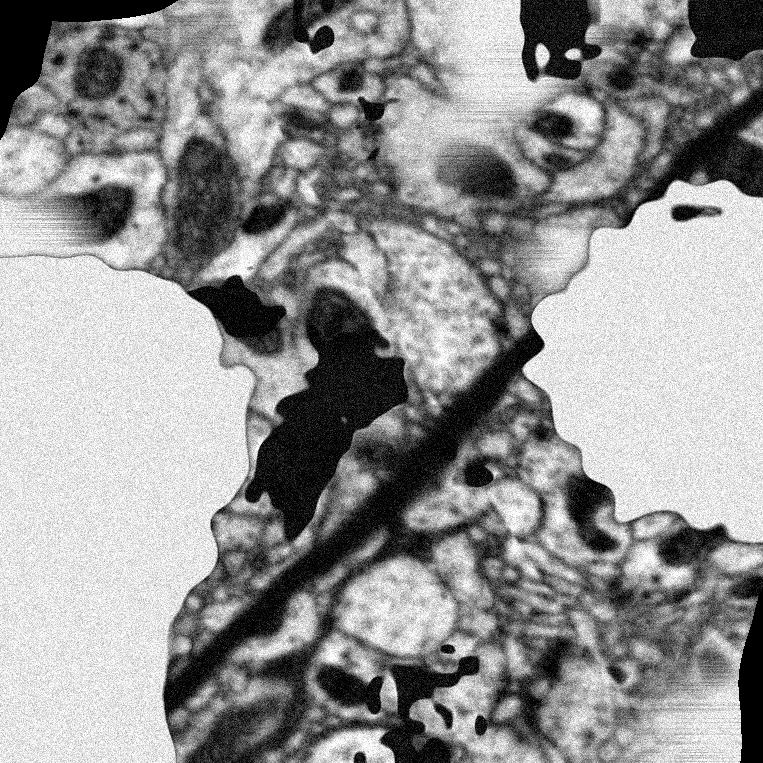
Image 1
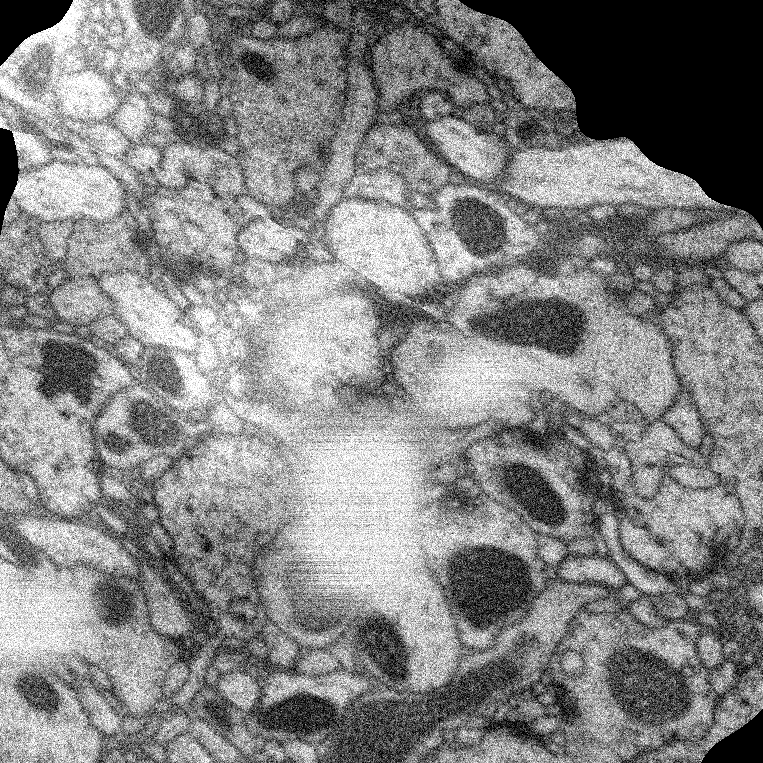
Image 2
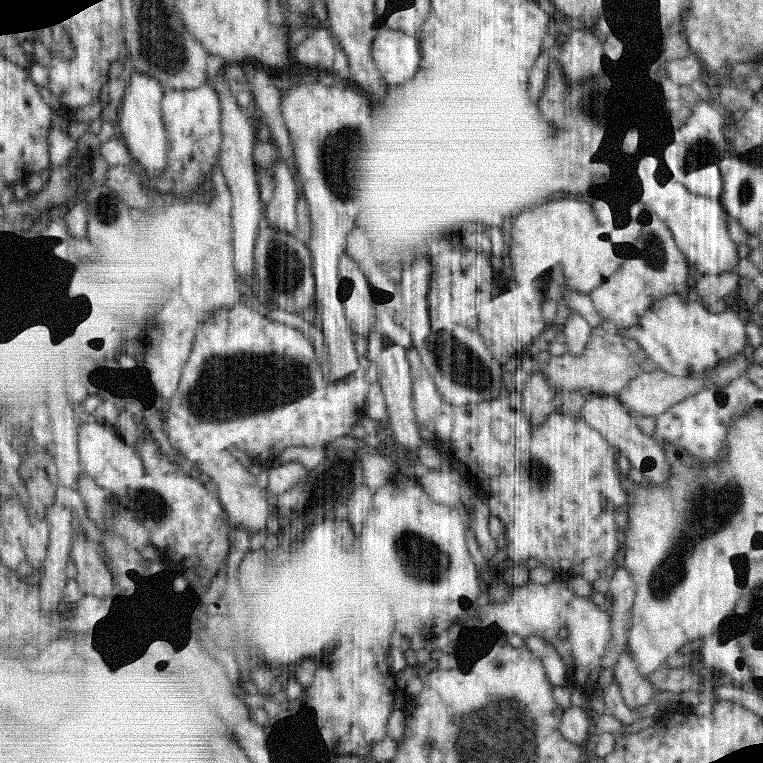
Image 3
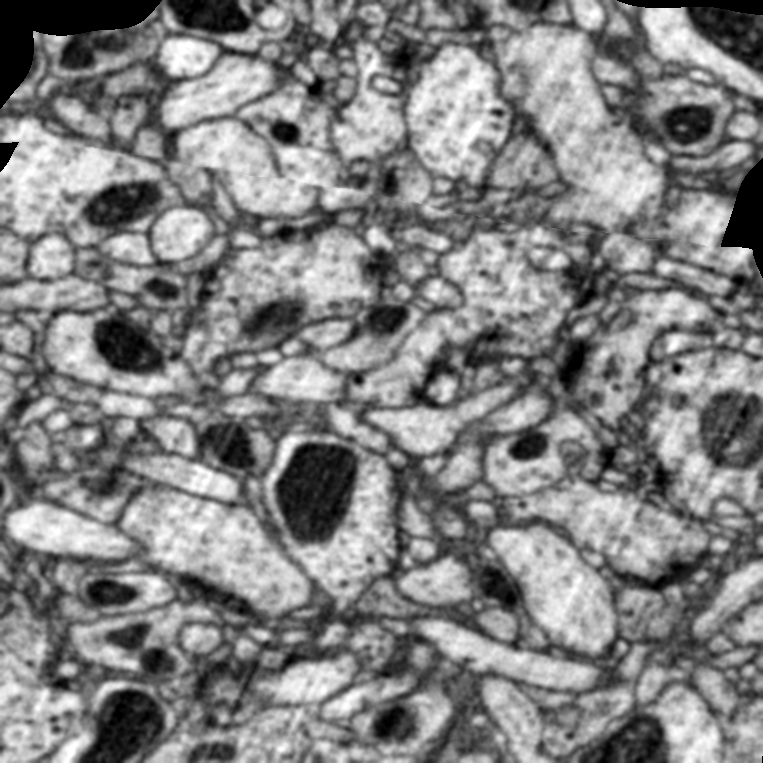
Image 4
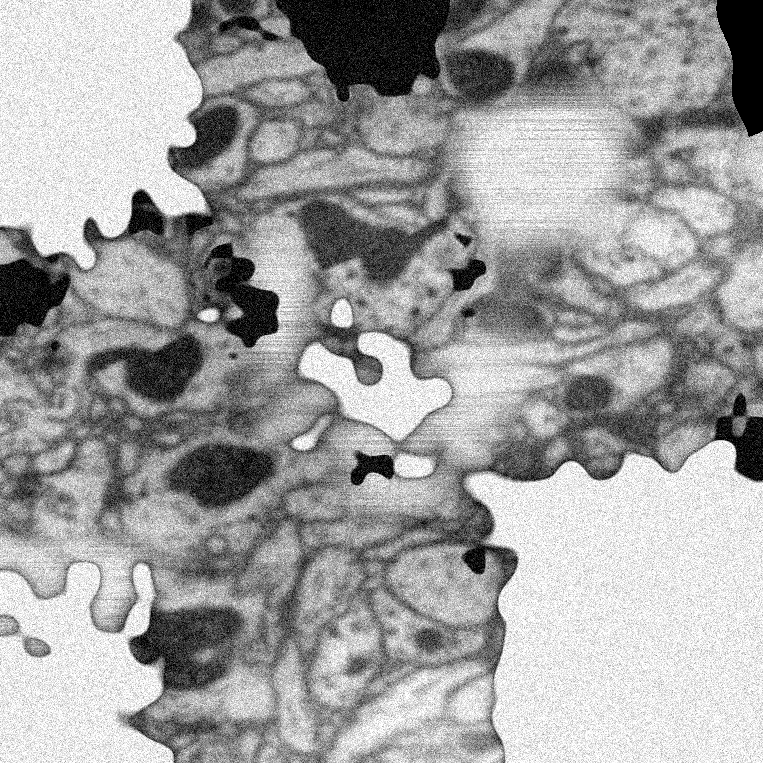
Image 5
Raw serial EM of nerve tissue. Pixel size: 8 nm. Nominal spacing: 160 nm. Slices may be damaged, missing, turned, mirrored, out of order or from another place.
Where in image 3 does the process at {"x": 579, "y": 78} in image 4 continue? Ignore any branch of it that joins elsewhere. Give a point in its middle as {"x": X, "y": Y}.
{"x": 691, "y": 540}

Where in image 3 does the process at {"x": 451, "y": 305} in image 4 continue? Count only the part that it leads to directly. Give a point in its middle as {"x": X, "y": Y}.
{"x": 538, "y": 406}

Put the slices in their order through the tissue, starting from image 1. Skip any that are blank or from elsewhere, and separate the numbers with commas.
1, 2, 5, 3, 4

